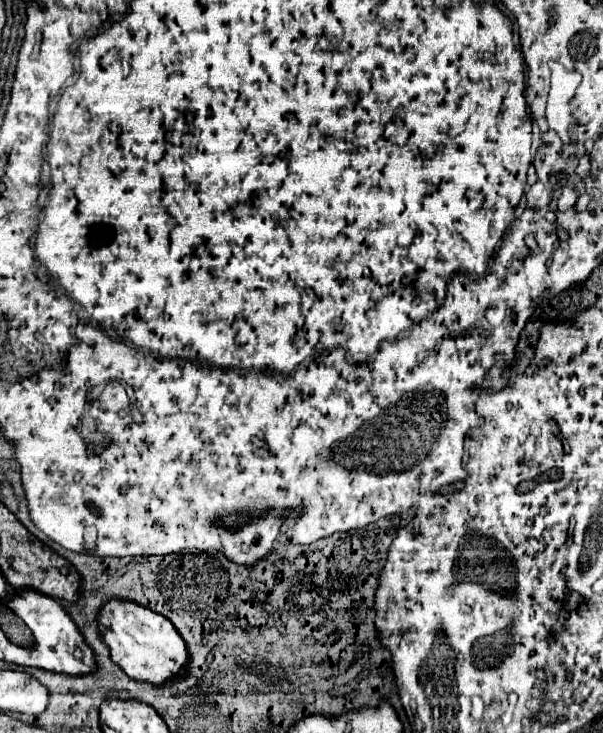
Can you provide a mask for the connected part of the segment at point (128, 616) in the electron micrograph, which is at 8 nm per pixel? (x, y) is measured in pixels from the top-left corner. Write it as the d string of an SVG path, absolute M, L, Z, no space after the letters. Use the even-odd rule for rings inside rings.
M112 599L102 607L98 623L102 637L110 647L112 661L120 665L130 679L162 687L168 681L182 677L184 671L188 669L190 655L186 643L166 617L132 601Z

